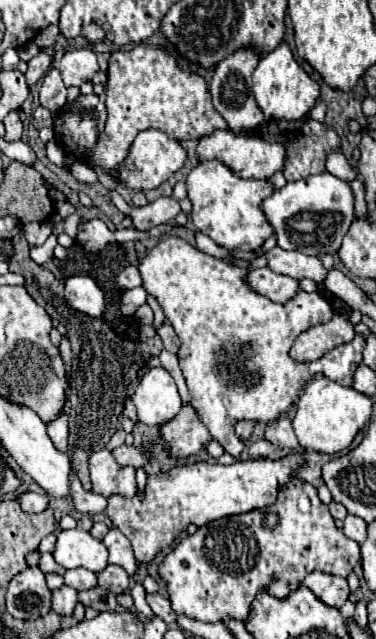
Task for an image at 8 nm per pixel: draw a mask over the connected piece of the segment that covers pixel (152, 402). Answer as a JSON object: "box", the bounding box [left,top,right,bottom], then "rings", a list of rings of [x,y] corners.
{"box":[132,367,182,425],"rings":[[[152,367],[142,379],[132,397],[138,419],[144,425],[162,425],[178,415],[182,399],[172,375],[162,367]]]}

